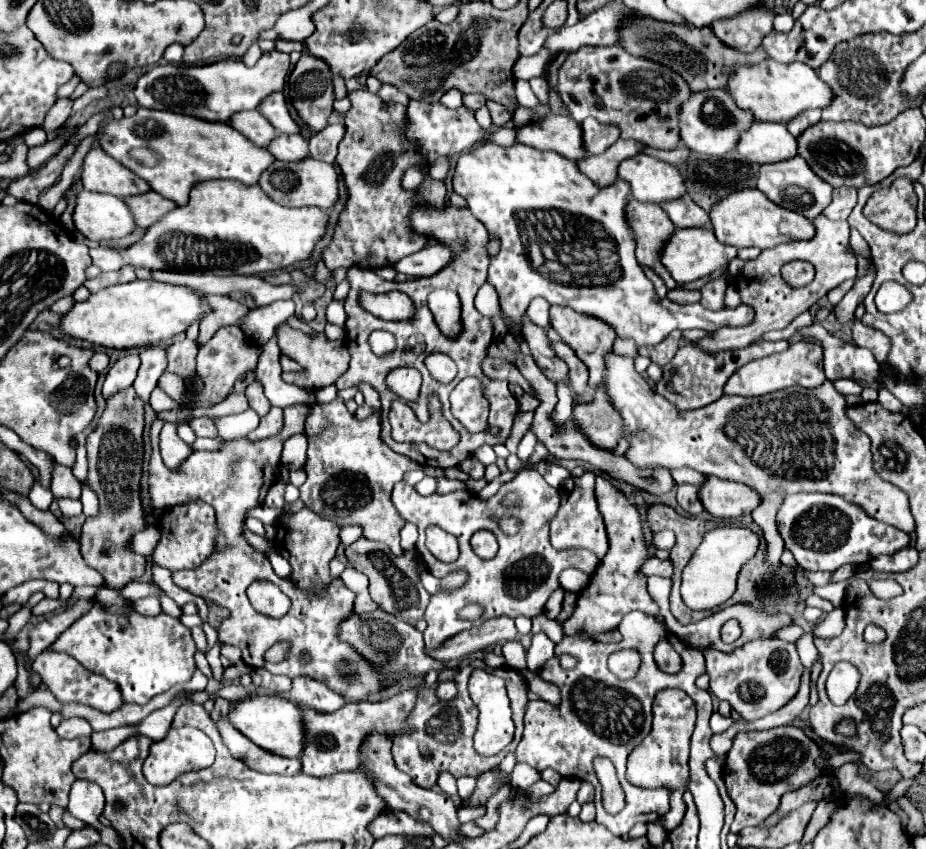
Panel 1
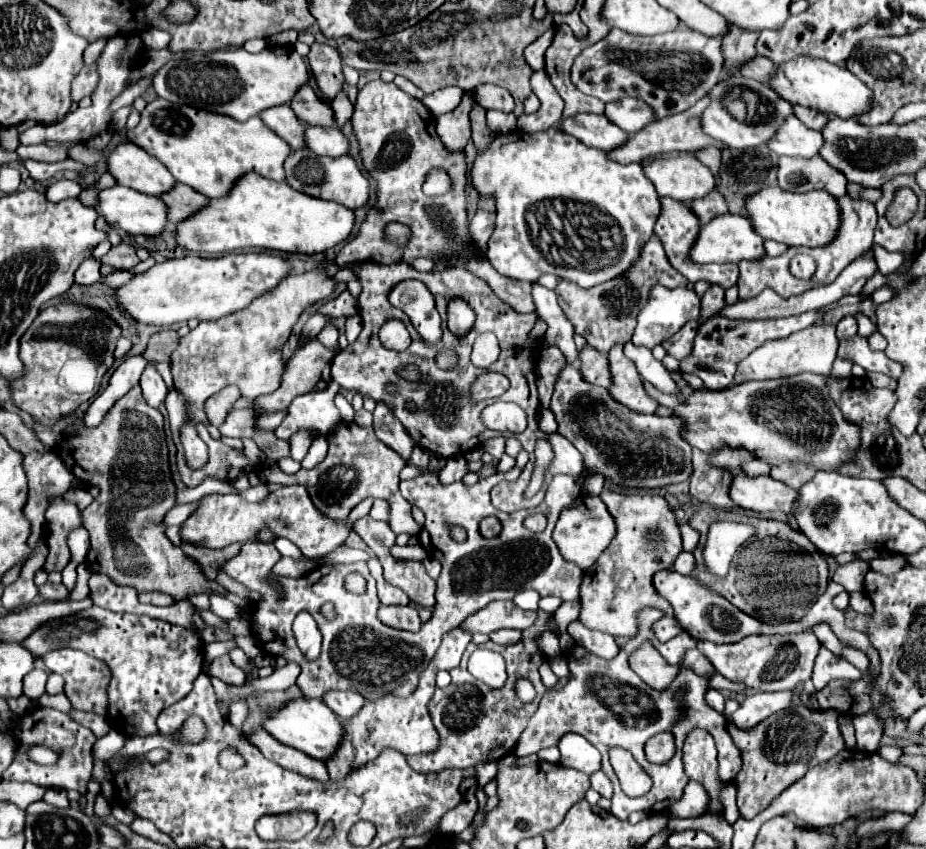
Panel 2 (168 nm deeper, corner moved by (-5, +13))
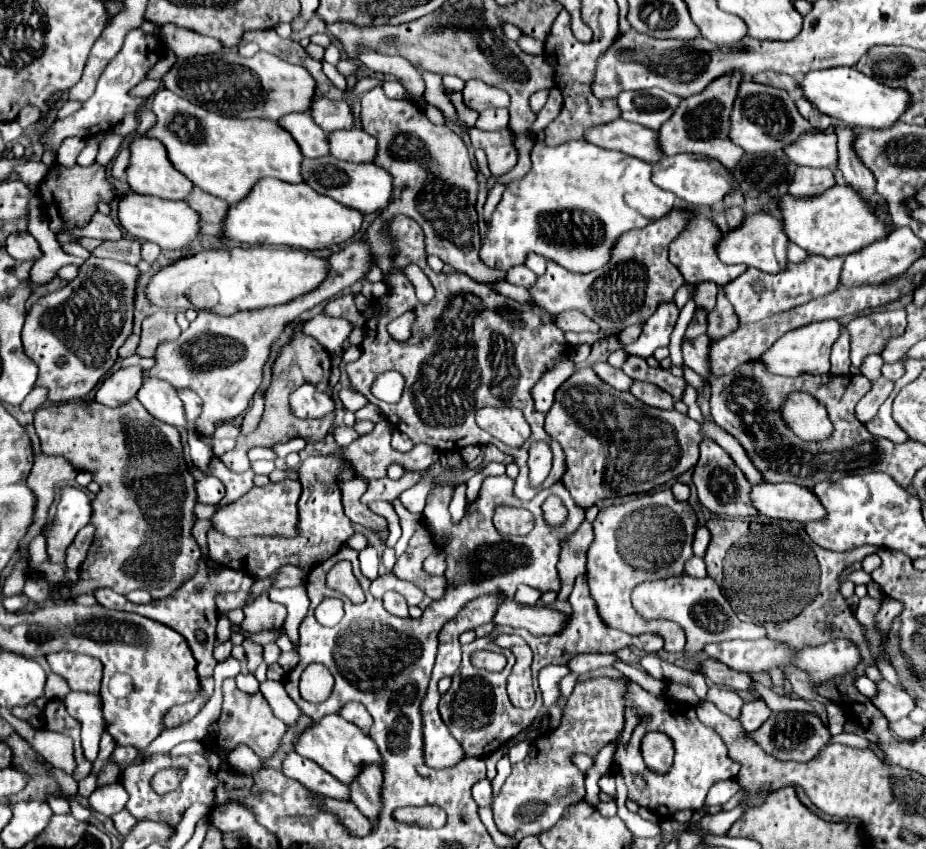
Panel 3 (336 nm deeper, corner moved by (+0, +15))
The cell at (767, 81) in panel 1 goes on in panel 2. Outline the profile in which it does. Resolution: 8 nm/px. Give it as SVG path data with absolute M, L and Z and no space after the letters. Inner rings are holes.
M797 57L793 61L781 63L777 75L771 79L769 85L793 105L805 105L841 119L851 119L861 113L869 113L873 105L873 91L865 87L865 83L861 83L861 79L857 79L847 67L809 57Z

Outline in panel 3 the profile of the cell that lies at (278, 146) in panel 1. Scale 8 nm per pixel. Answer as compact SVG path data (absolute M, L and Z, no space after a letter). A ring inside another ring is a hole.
M362 129L328 133L330 155L352 163L370 163L376 155L376 139Z

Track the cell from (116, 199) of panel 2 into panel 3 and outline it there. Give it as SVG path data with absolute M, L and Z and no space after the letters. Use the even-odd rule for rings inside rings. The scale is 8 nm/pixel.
M134 191L122 193L118 201L118 221L132 237L140 241L152 241L162 249L188 247L198 235L198 213L192 211L184 201L168 201L152 195L140 195Z

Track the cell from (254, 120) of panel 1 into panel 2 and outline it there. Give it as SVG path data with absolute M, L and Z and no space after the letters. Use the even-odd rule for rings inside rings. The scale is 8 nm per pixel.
M281 105L281 107L271 107L269 111L263 111L259 115L265 125L277 133L281 139L285 139L293 149L307 149L305 147L305 123L301 123L297 119L297 115L293 113L293 109L289 105Z

